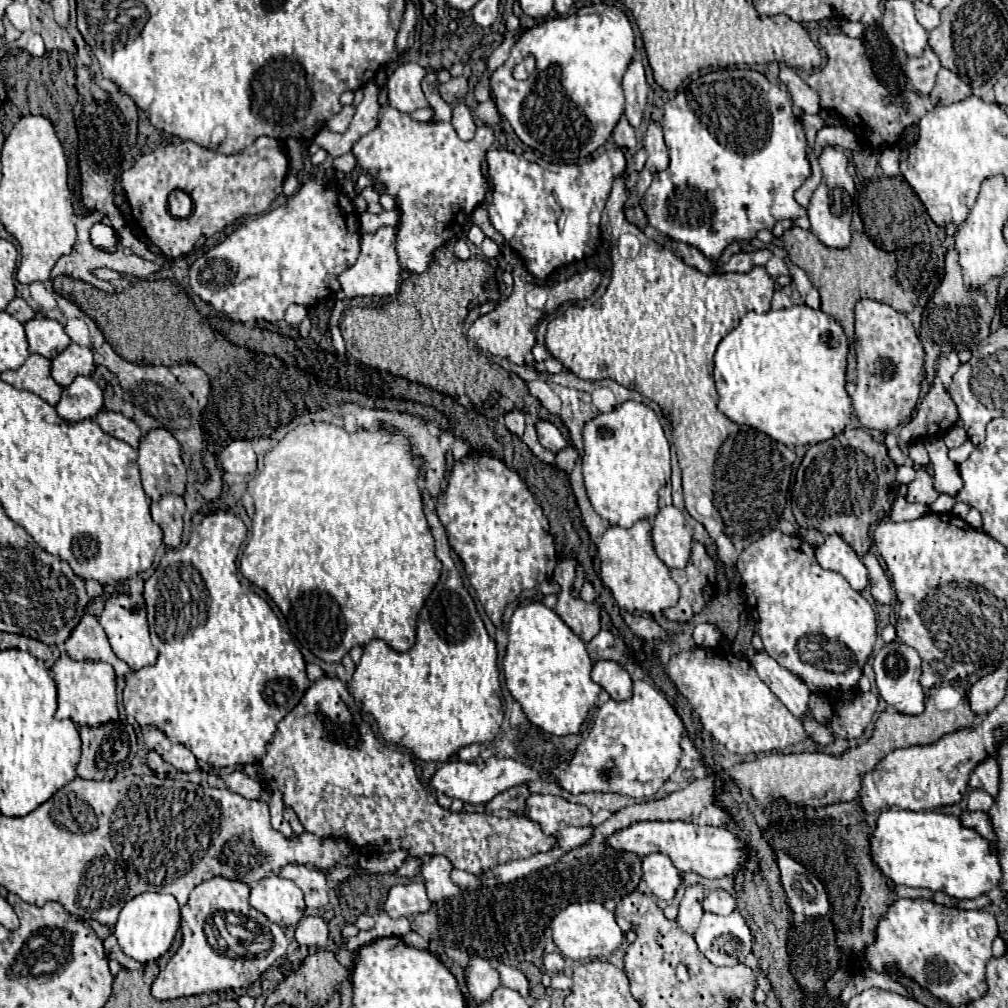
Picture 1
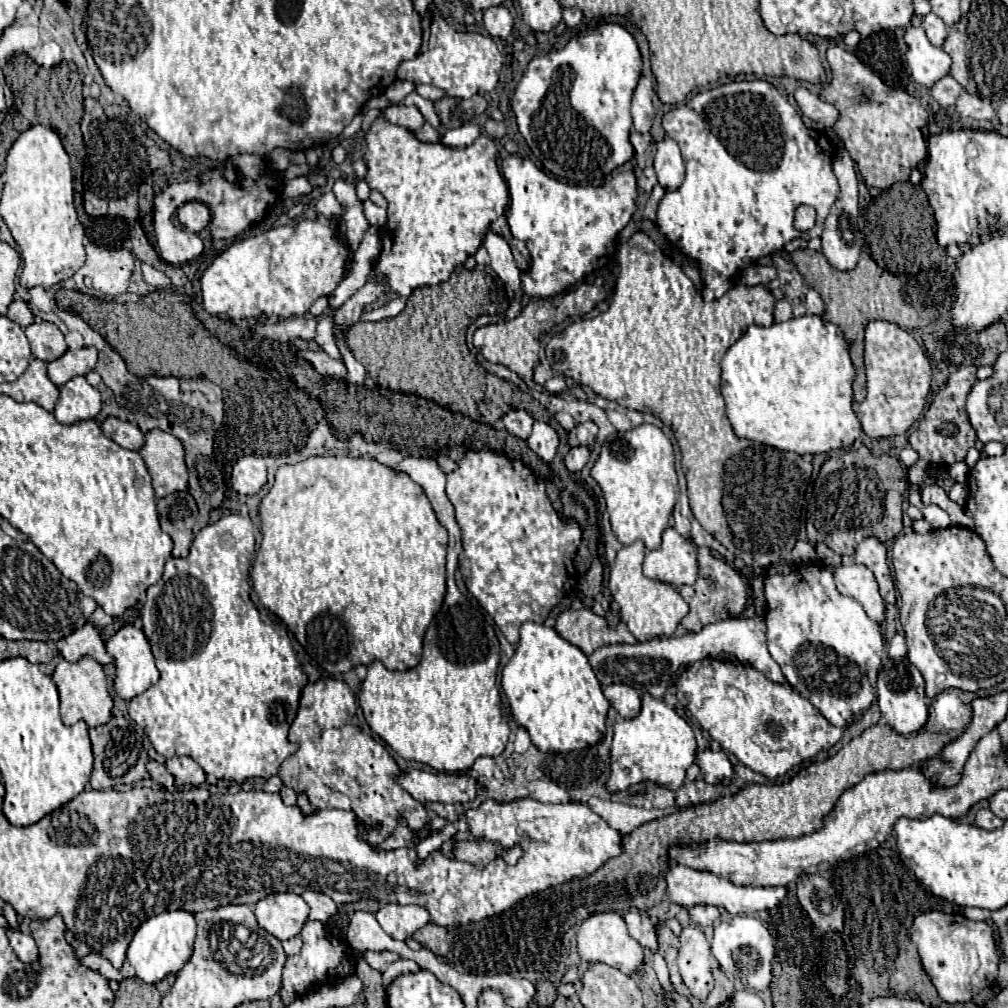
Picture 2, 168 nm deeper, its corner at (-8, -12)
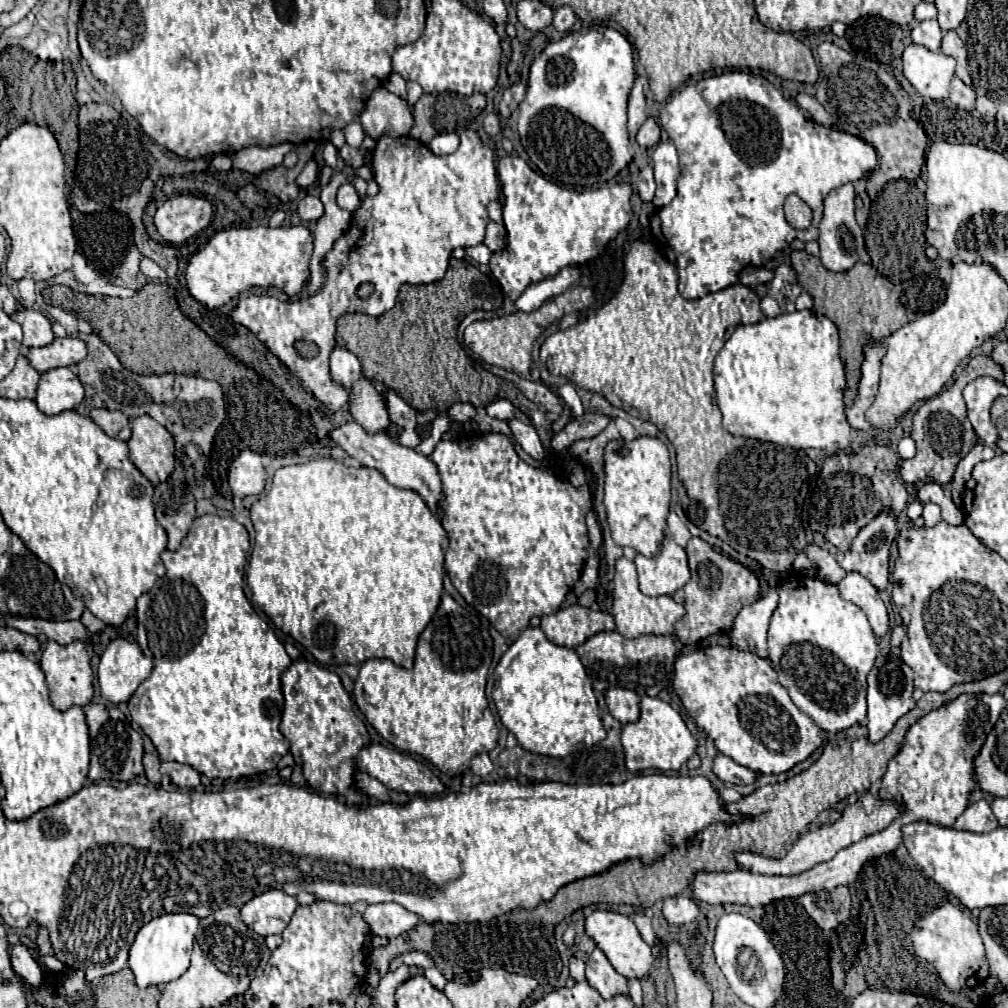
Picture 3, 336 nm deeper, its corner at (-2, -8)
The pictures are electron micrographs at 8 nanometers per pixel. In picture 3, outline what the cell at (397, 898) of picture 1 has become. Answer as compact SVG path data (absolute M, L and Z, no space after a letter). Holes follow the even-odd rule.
M396 902L366 906L362 916L374 934L388 940L394 940L418 924L418 916Z

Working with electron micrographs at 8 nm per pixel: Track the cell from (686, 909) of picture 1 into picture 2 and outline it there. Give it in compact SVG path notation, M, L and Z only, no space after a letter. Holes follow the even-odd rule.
M690 924L682 928L678 968L684 986L694 994L694 998L706 1000L706 996L714 988L714 978L710 966L710 942L706 940L698 924Z

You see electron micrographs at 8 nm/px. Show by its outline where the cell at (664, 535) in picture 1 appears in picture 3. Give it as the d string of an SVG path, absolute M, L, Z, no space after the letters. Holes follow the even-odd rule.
M664 538L660 554L654 558L636 554L634 564L638 568L640 590L646 596L672 596L690 580L686 550L680 548L672 538Z

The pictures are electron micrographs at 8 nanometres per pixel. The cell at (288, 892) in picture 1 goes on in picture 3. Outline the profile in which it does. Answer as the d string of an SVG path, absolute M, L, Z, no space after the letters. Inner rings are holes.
M268 890L242 906L242 920L260 936L282 934L296 908L298 902L294 896L282 890Z

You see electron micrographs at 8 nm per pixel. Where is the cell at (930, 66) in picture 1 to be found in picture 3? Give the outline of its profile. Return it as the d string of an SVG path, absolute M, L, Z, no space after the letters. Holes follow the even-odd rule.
M952 78L950 84L950 102L956 104L962 110L972 110L974 108L974 90L970 86L966 86L960 78Z

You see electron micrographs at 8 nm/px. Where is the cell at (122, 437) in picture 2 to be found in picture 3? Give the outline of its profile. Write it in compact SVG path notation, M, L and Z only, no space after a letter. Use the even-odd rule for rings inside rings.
M92 410L90 418L112 438L116 440L130 440L130 420L122 414L122 412L114 412L114 410Z

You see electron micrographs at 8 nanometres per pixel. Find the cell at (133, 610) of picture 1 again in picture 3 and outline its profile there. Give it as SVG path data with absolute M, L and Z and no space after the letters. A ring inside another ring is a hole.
M114 638L100 656L98 664L102 698L112 704L128 702L138 684L150 676L152 668L152 660L144 656L136 642Z

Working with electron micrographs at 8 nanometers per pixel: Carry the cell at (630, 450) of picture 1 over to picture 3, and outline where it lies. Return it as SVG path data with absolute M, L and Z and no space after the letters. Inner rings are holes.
M638 436L634 440L612 440L604 448L604 506L608 512L608 526L618 546L630 546L638 554L656 556L666 530L670 508L670 454L664 442L652 436Z

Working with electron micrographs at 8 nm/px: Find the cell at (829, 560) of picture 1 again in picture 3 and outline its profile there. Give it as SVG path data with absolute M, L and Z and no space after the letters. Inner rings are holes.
M848 572L844 580L840 580L838 590L844 600L854 602L866 612L876 636L884 636L888 632L890 624L886 616L886 606L878 590L872 586L872 582L866 576L860 576L860 572Z

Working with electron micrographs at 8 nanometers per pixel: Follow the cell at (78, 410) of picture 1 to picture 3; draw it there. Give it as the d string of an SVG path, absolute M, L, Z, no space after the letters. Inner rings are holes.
M54 368L42 374L36 404L40 412L52 416L66 410L76 410L84 400L84 386L70 368Z

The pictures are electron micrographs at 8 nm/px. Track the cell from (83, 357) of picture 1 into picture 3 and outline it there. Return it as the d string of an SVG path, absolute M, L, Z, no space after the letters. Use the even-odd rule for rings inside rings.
M56 338L50 346L44 348L30 348L28 360L38 372L48 372L52 368L74 366L82 362L88 354L88 348L78 338Z

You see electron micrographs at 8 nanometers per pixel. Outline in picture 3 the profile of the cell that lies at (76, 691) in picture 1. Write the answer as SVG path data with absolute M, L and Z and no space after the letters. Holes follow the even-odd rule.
M48 642L44 654L42 654L42 660L40 660L40 666L46 674L46 684L48 684L48 690L50 690L50 700L52 700L52 706L60 712L72 708L72 706L80 706L84 708L86 704L90 704L92 696L94 696L94 686L92 686L92 680L94 680L94 674L92 674L92 666L90 666L90 656L88 656L88 650L86 650L86 644L84 642L72 642L68 646L60 646L56 642Z

